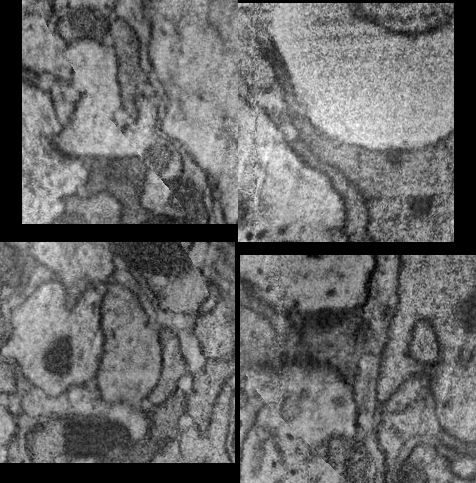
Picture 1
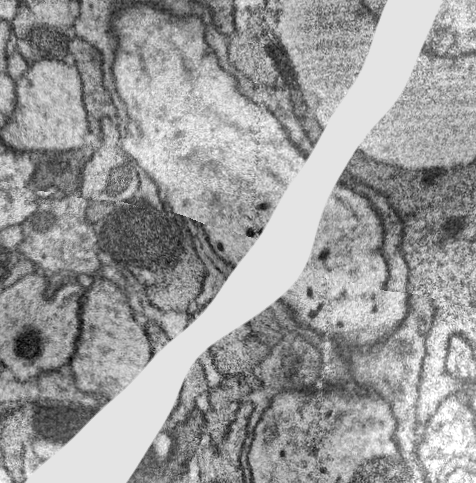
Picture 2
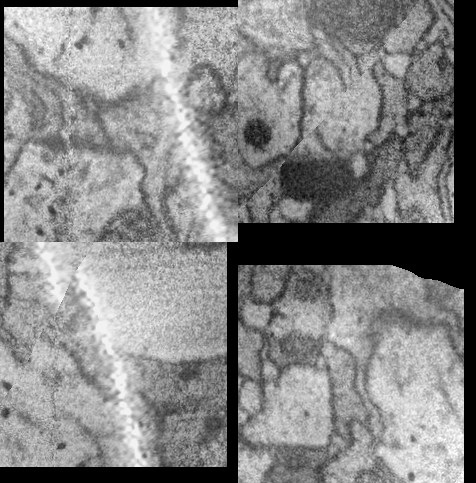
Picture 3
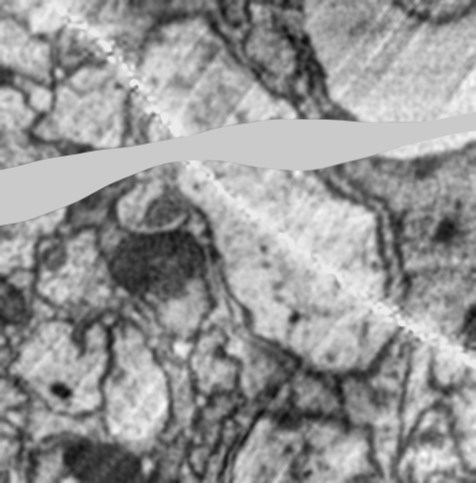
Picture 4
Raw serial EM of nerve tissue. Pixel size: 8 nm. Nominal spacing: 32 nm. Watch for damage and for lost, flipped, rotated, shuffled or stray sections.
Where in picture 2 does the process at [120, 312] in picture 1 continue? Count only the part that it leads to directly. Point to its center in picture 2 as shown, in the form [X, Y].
[115, 353]

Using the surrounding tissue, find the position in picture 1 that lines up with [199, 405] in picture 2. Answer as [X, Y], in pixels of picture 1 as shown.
[181, 389]

